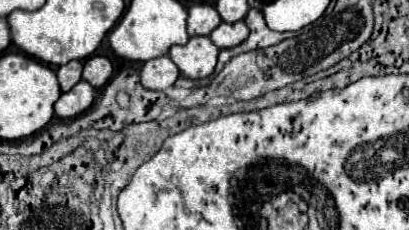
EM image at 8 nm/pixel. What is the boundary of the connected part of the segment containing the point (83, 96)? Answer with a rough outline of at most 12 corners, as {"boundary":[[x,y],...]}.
{"boundary":[[79,81],[55,103],[59,119],[75,119],[91,107],[95,91]]}

